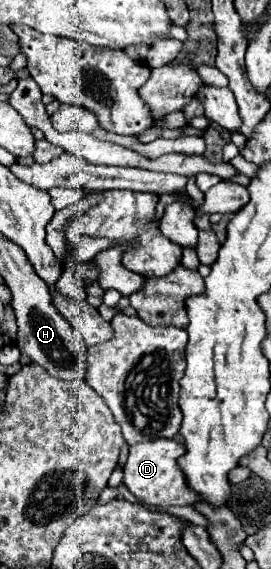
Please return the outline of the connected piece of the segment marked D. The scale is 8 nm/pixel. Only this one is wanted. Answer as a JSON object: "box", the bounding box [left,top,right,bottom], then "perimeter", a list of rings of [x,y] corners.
{"box":[123,440,199,508],"perimeter":[[[151,440],[151,442],[143,442],[143,444],[135,444],[129,446],[129,458],[127,464],[123,468],[123,484],[129,488],[129,492],[141,502],[141,504],[149,504],[149,506],[161,506],[161,508],[169,508],[169,506],[193,506],[197,504],[199,496],[195,492],[191,492],[185,484],[185,476],[179,470],[177,458],[183,452],[185,446],[179,440]]]}

